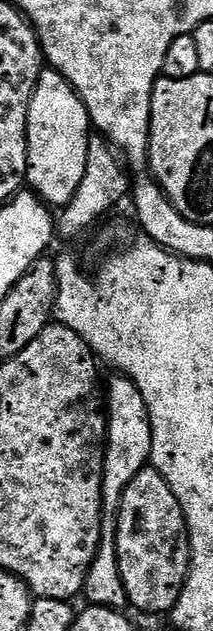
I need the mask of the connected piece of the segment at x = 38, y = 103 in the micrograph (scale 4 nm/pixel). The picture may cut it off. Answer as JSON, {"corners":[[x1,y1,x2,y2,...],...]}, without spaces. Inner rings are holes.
{"corners":[[42,69,27,116,27,186,46,206,60,208,71,200,71,196,75,196,75,188,79,188,87,168,89,143,85,126,87,130,89,125,89,113,75,88,71,88,69,81,57,70]]}

